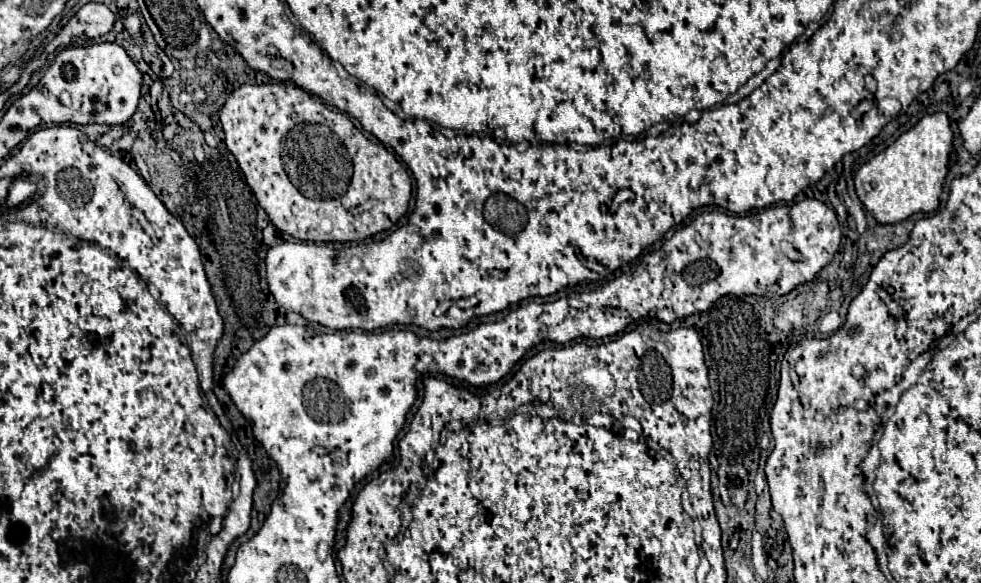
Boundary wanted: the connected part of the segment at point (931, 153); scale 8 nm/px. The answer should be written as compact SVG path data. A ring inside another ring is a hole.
M947 114L923 116L915 128L899 136L887 150L865 162L855 174L855 190L865 210L879 224L897 224L917 212L939 208L939 194L951 166L951 138Z

